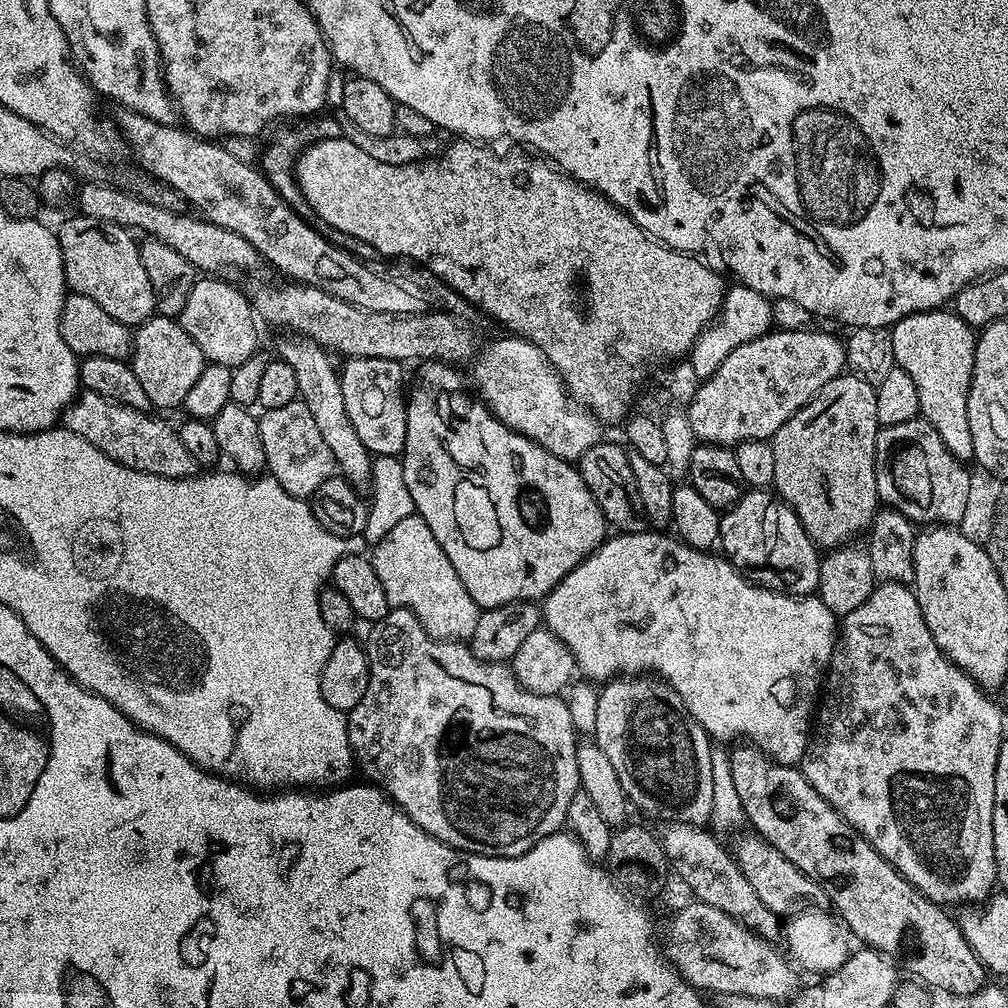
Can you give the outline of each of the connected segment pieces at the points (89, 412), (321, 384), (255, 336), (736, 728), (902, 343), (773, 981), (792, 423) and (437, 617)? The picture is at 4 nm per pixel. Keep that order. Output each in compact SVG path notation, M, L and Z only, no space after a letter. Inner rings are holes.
M84 390L64 409L62 424L74 434L86 438L90 446L98 446L102 454L130 470L175 480L197 475L196 460L190 458L190 450L182 446L179 431L152 415L156 414L151 411L139 412L130 406L102 398L102 394L97 392Z
M284 334L276 344L275 355L293 367L298 377L298 399L310 410L318 431L326 446L330 446L330 454L334 454L339 475L350 481L361 490L367 489L372 482L373 455L368 447L358 438L354 425L350 422L350 414L346 414L346 402L342 402L342 386L337 365L332 365L333 357L322 345L305 336Z
M224 278L197 279L178 319L186 334L198 342L198 350L202 350L205 361L234 369L255 354L261 344L253 301L249 297L247 300L232 284L235 283Z
M645 530L609 535L599 548L595 548L583 562L574 566L574 570L570 570L570 574L566 574L566 578L562 578L562 582L558 582L558 586L554 586L554 590L544 597L543 627L549 628L568 647L570 654L574 654L577 669L581 673L585 672L583 675L589 681L607 682L621 674L655 674L680 695L686 710L713 741L744 741L760 748L770 760L777 760L780 764L799 765L804 751L808 749L810 725L818 708L818 697L822 692L822 681L828 663L832 660L832 649L836 646L838 617L823 604L819 595L794 597L787 596L784 592L774 592L770 588L761 588L745 578L723 555L713 554L703 548L692 548L675 535L663 534L660 530Z
M952 310L915 312L890 329L895 367L906 370L918 389L920 416L946 442L954 458L968 462L974 457L974 438L970 435L968 395L974 374L974 350L977 333Z
M699 902L691 903L685 908L678 909L673 914L668 929L665 932L663 929L662 932L662 951L668 957L668 961L678 969L681 978L686 983L705 993L712 992L711 994L716 996L754 994L754 998L770 998L784 1002L796 995L798 991L797 969L789 963L783 951L780 953L775 948L777 945L773 941L762 939L739 920L730 918L730 914L722 914L722 910L714 910L714 906Z
M841 374L826 382L802 410L795 412L772 435L775 491L798 514L817 549L831 550L855 541L859 532L869 531L869 524L876 516L876 439L882 427L877 414L875 387L856 375Z
M414 513L401 520L373 547L370 559L381 579L389 607L410 609L436 640L471 639L482 610L462 586L457 571L425 519Z

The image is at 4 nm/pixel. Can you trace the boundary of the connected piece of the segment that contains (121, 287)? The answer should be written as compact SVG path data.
M73 214L58 228L58 235L64 259L64 277L75 295L94 298L110 318L118 318L118 322L129 326L139 326L154 315L156 295L150 286L146 266L142 266L137 237L129 229L114 222Z

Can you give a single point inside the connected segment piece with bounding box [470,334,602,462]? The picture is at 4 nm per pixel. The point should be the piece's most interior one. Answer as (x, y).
(517, 383)

